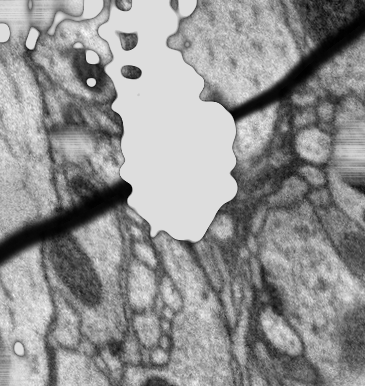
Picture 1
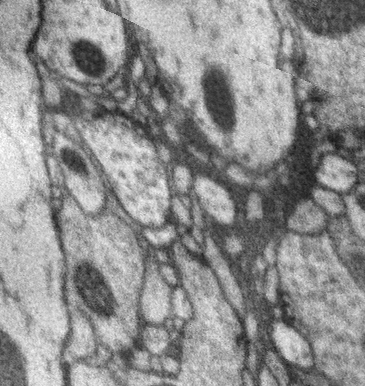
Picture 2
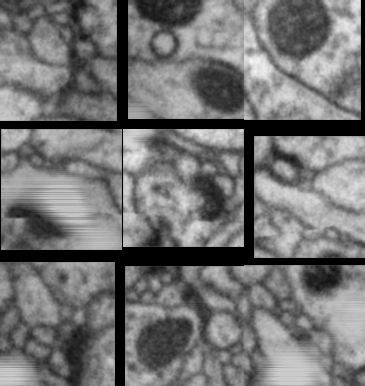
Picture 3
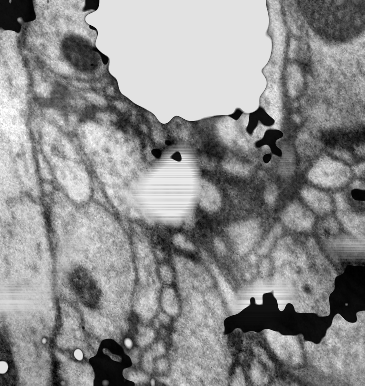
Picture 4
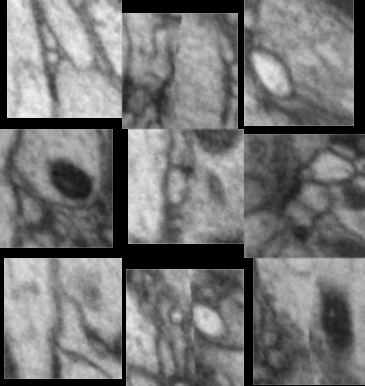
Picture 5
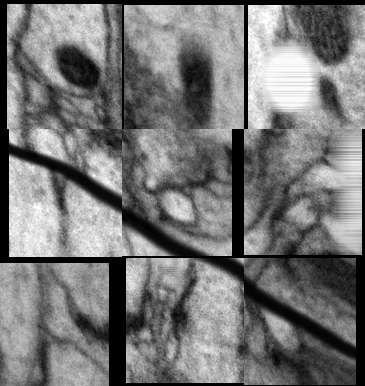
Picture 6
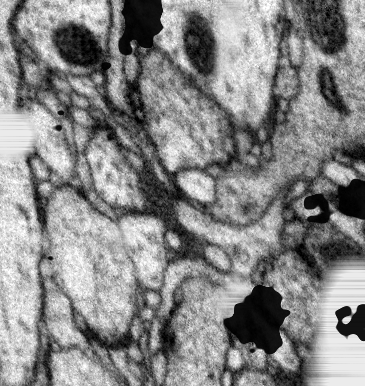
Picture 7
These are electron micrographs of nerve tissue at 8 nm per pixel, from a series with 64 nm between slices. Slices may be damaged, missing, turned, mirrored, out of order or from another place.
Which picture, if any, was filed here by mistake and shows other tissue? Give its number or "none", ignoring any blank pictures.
3

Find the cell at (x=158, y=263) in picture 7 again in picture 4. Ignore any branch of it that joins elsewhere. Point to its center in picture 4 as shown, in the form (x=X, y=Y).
(x=146, y=305)

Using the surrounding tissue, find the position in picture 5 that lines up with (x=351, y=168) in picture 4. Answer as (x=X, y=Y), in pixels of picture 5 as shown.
(x=352, y=163)

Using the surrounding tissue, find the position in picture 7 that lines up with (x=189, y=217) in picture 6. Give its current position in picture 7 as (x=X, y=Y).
(x=211, y=199)

